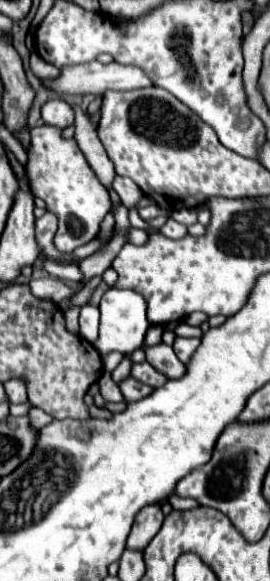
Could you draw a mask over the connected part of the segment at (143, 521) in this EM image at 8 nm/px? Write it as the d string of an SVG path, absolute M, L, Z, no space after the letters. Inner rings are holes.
M160 504L144 506L144 510L138 512L136 522L134 522L134 526L132 526L130 534L128 534L126 548L128 550L144 550L148 546L148 542L160 530L162 520L164 520L164 514L160 510Z

